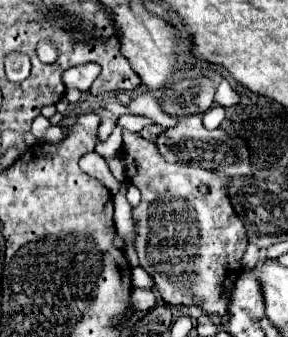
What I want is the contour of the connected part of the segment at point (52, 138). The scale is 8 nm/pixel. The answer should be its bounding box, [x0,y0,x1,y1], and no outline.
[43,126,65,144]

